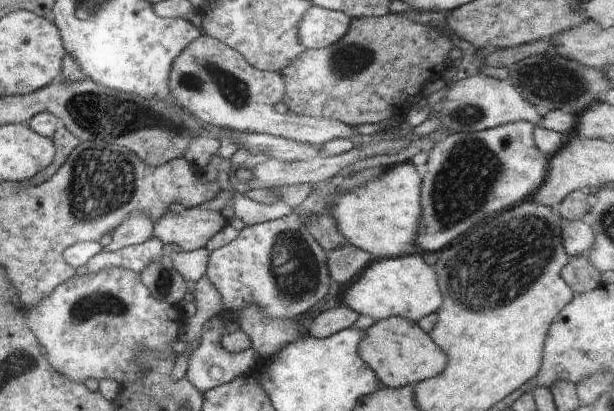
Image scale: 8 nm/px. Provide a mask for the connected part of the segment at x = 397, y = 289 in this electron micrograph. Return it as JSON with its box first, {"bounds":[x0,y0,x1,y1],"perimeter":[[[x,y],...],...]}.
{"bounds":[340,254,442,322],"perimeter":[[[418,254],[374,260],[365,271],[348,287],[341,290],[340,303],[358,315],[374,320],[400,316],[410,322],[420,322],[442,308],[442,296],[438,290],[438,278],[434,270],[424,264]]]}

